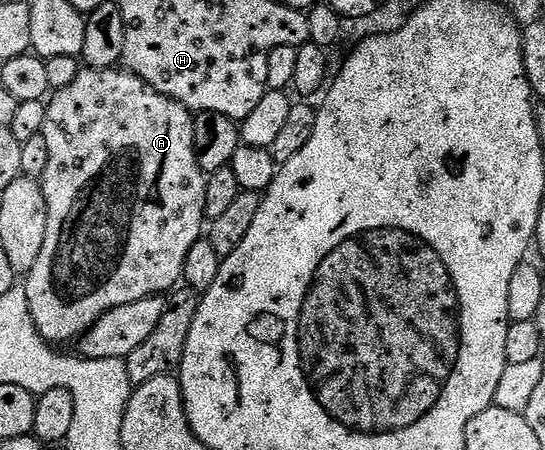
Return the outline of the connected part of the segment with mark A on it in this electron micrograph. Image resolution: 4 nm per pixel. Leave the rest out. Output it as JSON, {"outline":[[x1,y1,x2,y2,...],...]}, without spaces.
{"outline":[[125,68,79,69,76,80,72,80,68,88,60,88,49,95,41,134,48,143,48,168,44,168,44,176,40,179,44,200,48,204,48,232,44,232,44,248,40,248,40,257,36,259,32,272,25,275,24,285,28,308,40,336,51,344,59,344,58,342,70,342,73,338,74,341,81,339,82,335,94,327,96,320,100,320,100,316,104,316,112,308,165,295,165,290,173,291,183,281,184,260,188,260,192,244,203,237,204,227,208,222,204,212,207,175,203,174,194,151,194,114,176,100,156,92,156,88,152,88,147,82,140,80,140,76,131,74]]}

